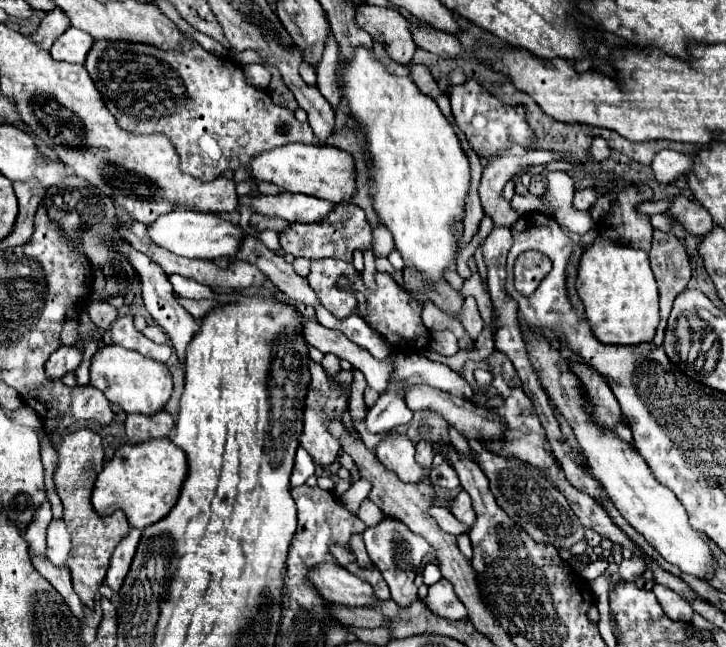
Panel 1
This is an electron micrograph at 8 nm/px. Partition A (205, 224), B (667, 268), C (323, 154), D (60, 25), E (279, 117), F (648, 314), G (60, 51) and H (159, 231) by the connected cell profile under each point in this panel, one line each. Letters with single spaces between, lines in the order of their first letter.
A H
B
C
D
E
F
G

